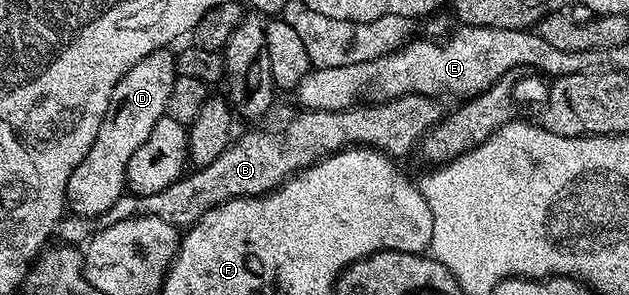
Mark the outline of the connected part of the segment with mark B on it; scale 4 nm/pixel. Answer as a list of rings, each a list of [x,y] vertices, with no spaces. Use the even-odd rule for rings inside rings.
[[[409,93],[379,103],[363,102],[340,112],[300,111],[300,116],[280,128],[247,132],[240,140],[238,137],[228,144],[221,158],[209,162],[209,166],[194,169],[192,176],[180,176],[177,182],[165,186],[165,190],[157,190],[157,194],[124,194],[117,198],[117,202],[109,206],[106,223],[125,222],[134,216],[156,216],[176,226],[190,226],[211,208],[227,200],[238,200],[240,196],[263,196],[272,192],[295,173],[345,148],[362,146],[385,152],[392,158],[407,156],[416,151],[423,136],[443,119],[445,108],[439,104],[442,103],[436,97]]]

